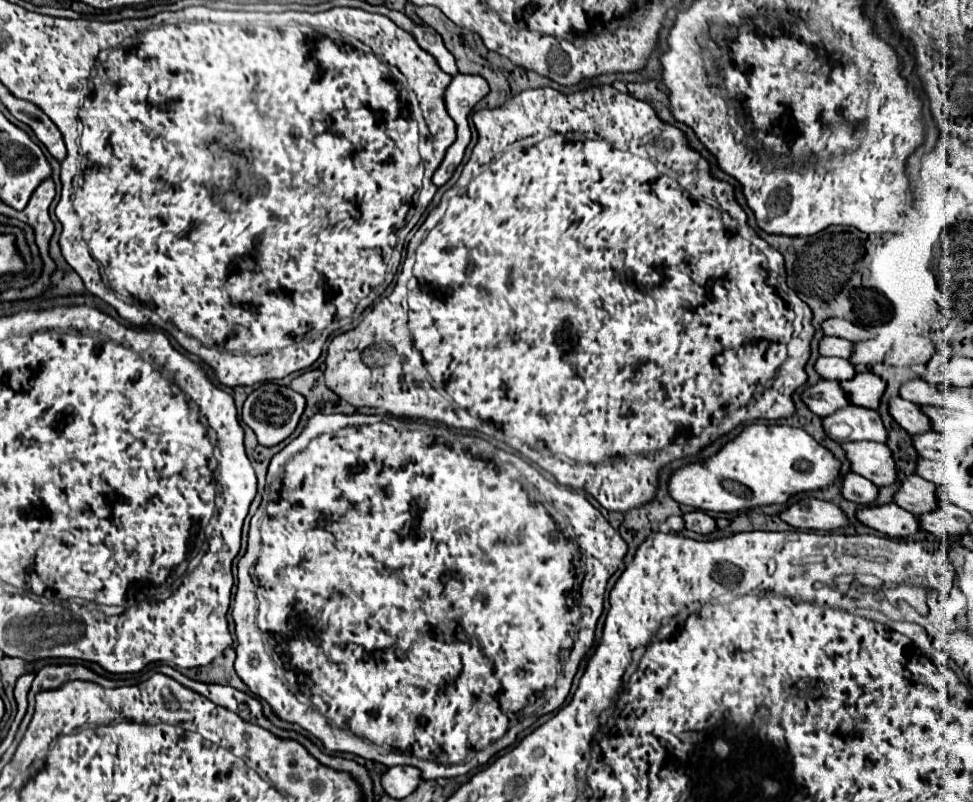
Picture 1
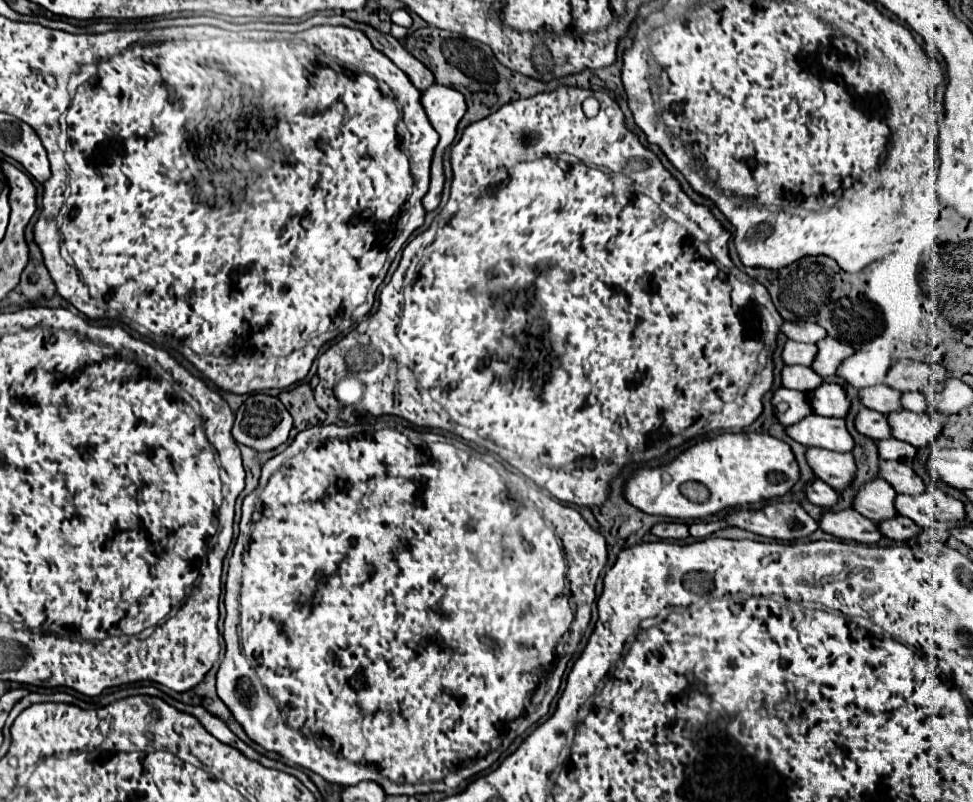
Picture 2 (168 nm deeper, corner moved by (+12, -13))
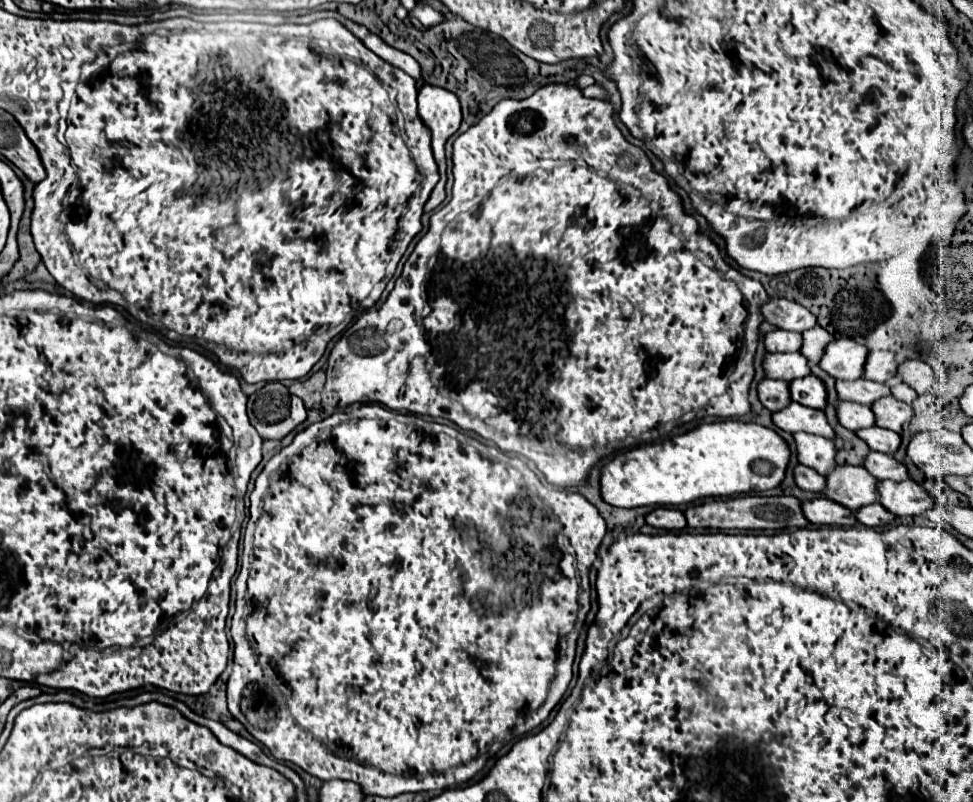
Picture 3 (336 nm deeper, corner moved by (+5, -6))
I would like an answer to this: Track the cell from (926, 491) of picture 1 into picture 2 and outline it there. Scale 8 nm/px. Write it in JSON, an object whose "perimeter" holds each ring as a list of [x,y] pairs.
{"perimeter":[[[875,478],[863,486],[859,486],[855,498],[853,498],[853,506],[861,516],[873,520],[873,522],[881,522],[883,518],[893,518],[895,516],[895,490],[881,478]]]}

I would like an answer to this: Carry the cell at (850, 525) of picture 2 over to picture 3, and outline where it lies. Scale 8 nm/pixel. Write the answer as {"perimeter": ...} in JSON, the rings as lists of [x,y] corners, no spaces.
{"perimeter":[[[826,497],[804,501],[802,509],[806,519],[814,525],[830,525],[830,527],[858,525],[858,519],[854,519],[854,513],[848,507],[842,507],[840,503],[834,503],[832,499],[826,499]]]}

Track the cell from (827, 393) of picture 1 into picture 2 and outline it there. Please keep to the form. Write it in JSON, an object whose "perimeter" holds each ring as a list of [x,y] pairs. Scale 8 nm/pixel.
{"perimeter":[[[779,388],[773,392],[771,398],[773,404],[773,414],[775,418],[783,424],[783,426],[791,426],[795,422],[799,422],[801,418],[809,416],[811,410],[807,406],[807,398],[803,392],[799,390],[787,390],[787,388]]]}

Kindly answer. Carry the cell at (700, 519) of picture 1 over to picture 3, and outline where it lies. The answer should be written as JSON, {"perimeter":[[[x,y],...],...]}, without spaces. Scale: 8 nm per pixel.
{"perimeter":[[[658,507],[652,513],[648,513],[646,515],[646,523],[650,523],[652,527],[668,529],[668,531],[684,529],[688,525],[682,511],[678,511],[678,509],[664,509],[664,507]]]}

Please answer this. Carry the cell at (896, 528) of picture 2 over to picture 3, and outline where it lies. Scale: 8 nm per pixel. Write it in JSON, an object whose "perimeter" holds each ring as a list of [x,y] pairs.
{"perimeter":[[[874,503],[874,505],[868,505],[868,507],[862,507],[858,511],[854,511],[856,519],[866,525],[866,527],[882,527],[882,525],[890,525],[894,523],[894,515],[890,515],[890,511],[886,511],[880,503]]]}

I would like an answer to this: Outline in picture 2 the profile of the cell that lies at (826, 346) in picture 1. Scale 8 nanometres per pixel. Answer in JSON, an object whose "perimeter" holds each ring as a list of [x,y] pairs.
{"perimeter":[[[787,340],[781,352],[781,358],[785,364],[801,364],[801,366],[809,366],[813,362],[817,354],[817,346],[815,344],[803,344],[803,342],[795,342],[795,340]]]}

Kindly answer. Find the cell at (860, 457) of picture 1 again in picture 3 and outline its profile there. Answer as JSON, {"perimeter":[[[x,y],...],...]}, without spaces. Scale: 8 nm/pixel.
{"perimeter":[[[796,433],[794,439],[798,447],[798,461],[802,465],[812,467],[820,475],[828,475],[836,467],[834,441],[810,433]]]}

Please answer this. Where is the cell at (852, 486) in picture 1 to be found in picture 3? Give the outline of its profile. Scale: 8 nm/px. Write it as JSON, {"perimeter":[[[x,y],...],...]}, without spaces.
{"perimeter":[[[796,465],[794,481],[804,491],[812,491],[812,493],[822,493],[824,491],[824,477],[818,475],[814,469],[810,469],[806,465]]]}

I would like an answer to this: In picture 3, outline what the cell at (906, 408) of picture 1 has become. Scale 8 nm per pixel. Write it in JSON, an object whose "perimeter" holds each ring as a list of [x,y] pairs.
{"perimeter":[[[840,401],[840,405],[838,405],[838,421],[846,429],[860,431],[860,429],[866,429],[866,427],[874,425],[874,411],[870,411],[870,407],[860,405],[860,403]]]}

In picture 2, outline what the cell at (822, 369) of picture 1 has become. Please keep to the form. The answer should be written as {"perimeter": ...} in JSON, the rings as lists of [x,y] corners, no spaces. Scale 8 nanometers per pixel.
{"perimeter":[[[783,366],[783,370],[781,370],[781,386],[783,388],[807,392],[807,390],[815,390],[815,386],[819,386],[821,382],[823,382],[823,378],[819,378],[807,366]]]}

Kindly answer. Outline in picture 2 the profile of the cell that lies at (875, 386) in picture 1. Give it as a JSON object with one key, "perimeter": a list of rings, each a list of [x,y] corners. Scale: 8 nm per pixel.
{"perimeter":[[[823,382],[823,386],[817,386],[815,390],[807,392],[807,400],[809,400],[811,412],[819,414],[819,416],[843,418],[849,410],[847,394],[837,384],[825,384]]]}

